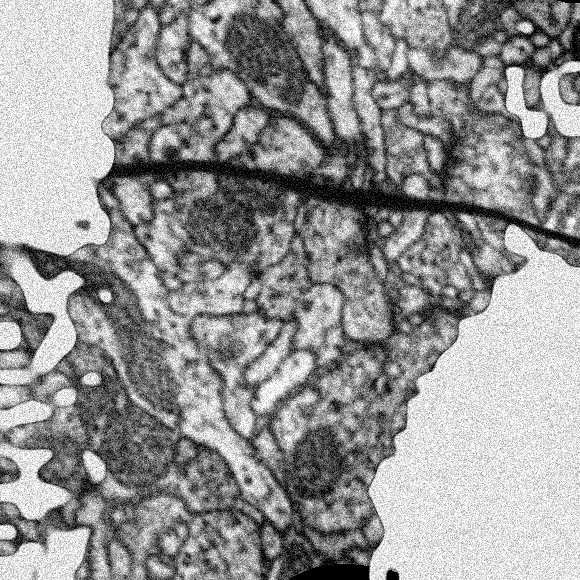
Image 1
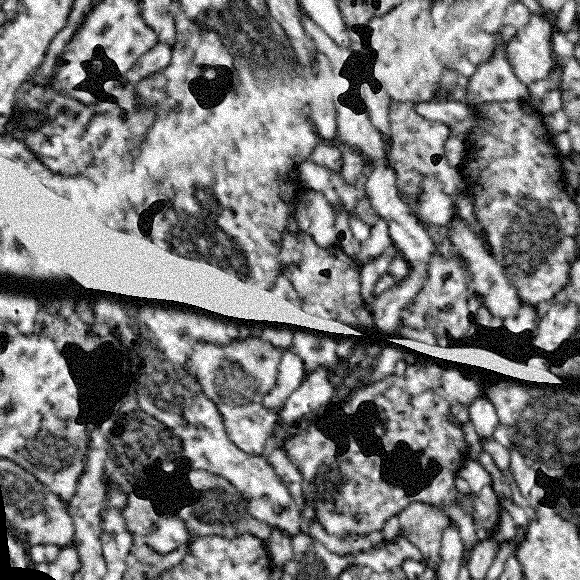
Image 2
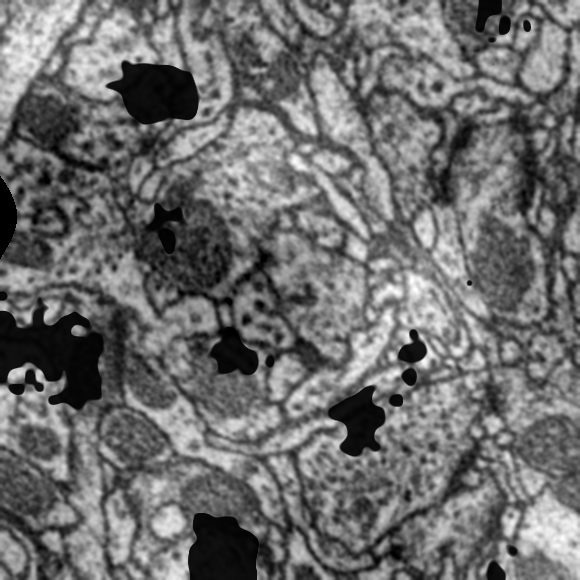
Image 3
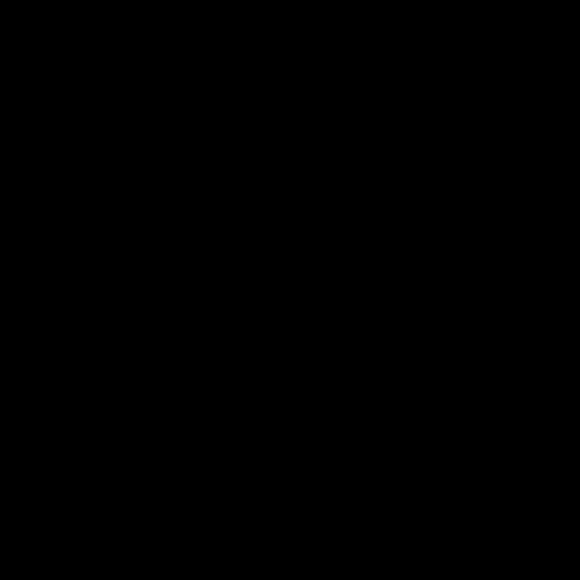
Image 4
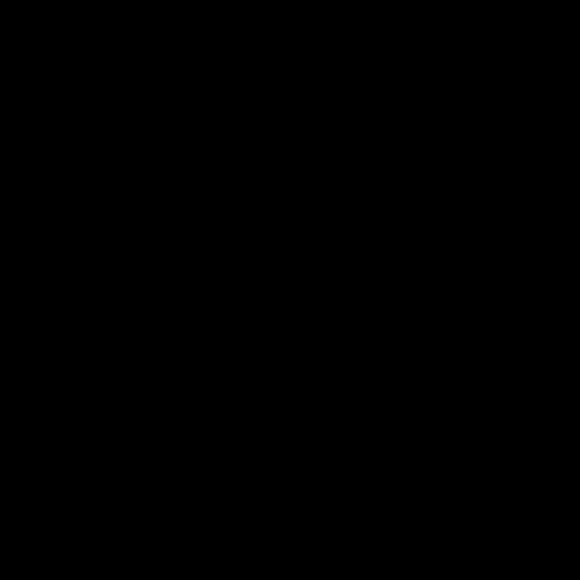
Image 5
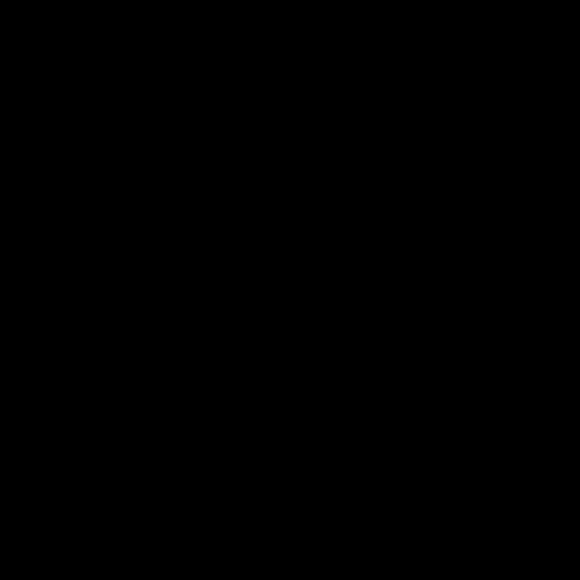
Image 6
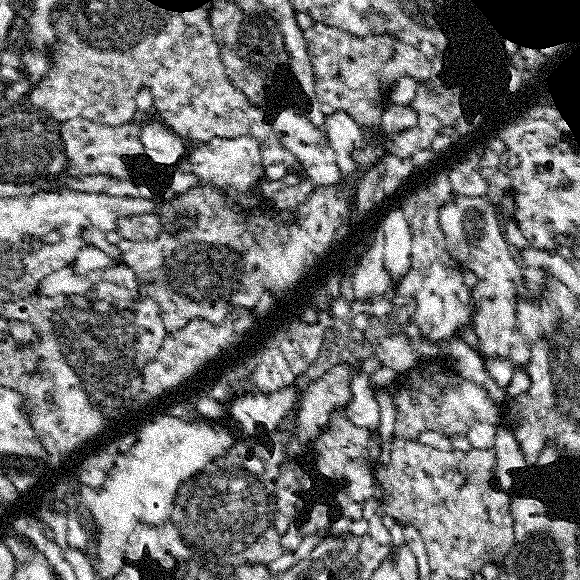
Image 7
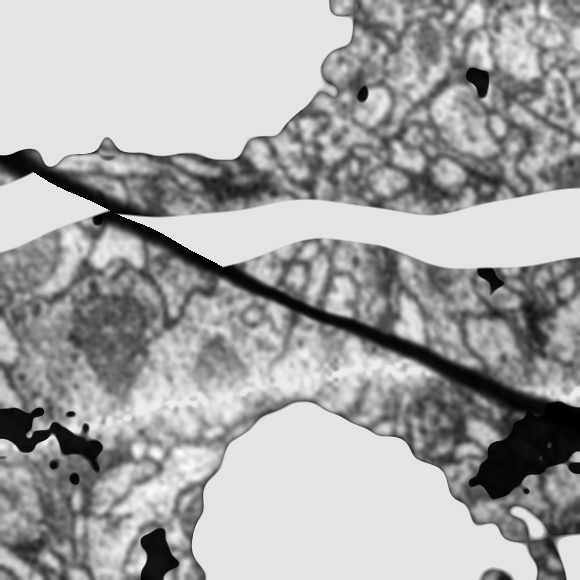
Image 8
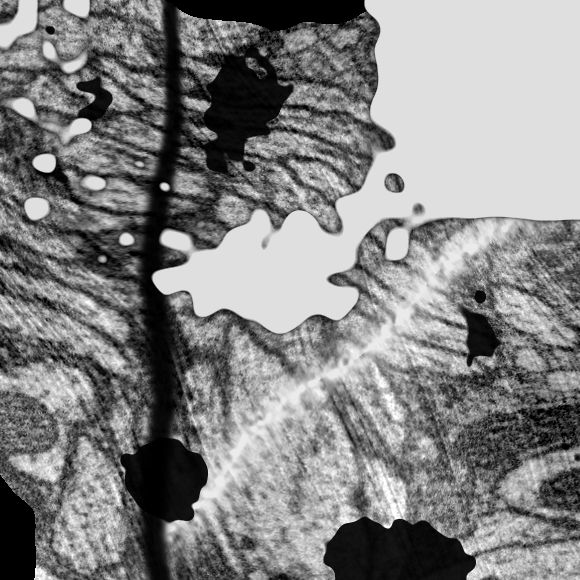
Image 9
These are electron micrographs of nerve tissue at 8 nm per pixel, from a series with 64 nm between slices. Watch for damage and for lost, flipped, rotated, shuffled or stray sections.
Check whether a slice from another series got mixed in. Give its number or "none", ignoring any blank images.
9

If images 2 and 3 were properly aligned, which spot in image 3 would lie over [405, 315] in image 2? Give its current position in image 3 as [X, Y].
[405, 321]

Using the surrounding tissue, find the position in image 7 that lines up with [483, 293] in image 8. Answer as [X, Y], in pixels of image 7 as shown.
[461, 188]

